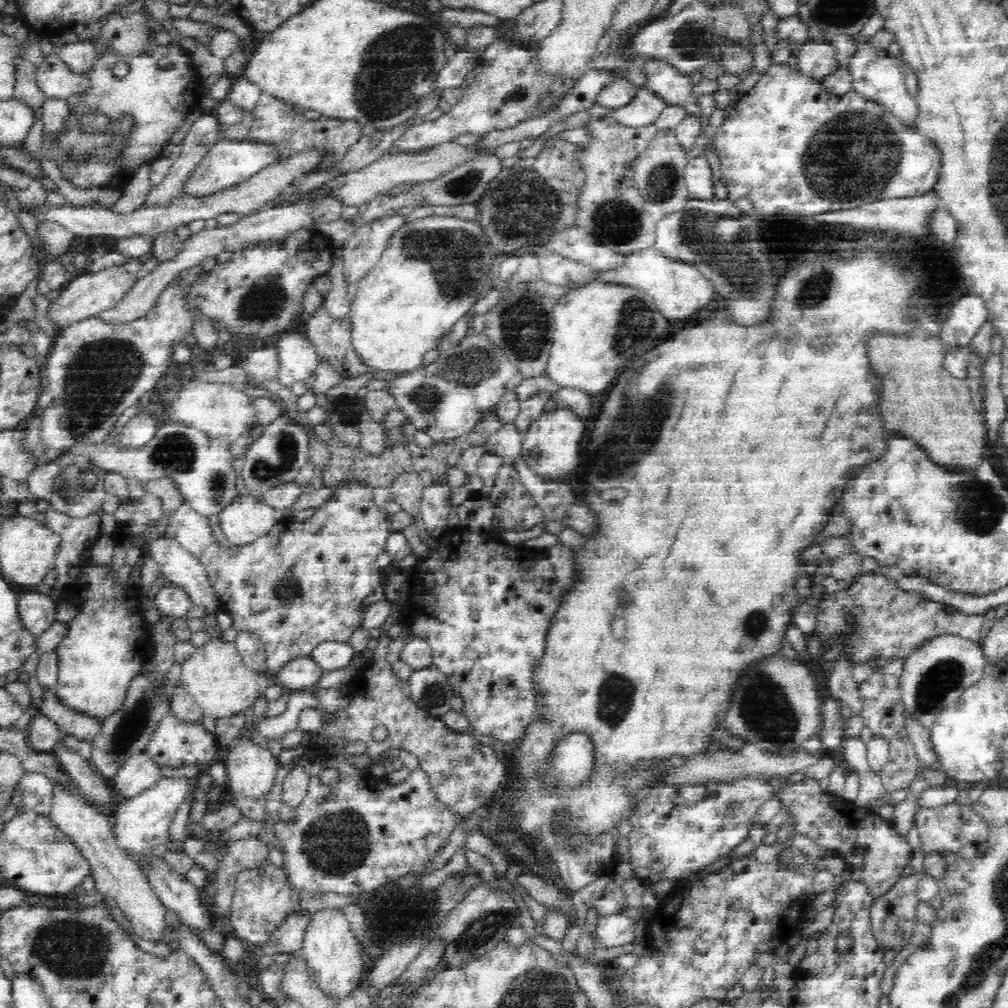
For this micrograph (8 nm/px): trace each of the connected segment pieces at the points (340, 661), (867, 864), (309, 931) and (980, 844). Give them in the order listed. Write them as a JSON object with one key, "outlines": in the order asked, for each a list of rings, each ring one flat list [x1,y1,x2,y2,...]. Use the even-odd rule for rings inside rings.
{"outlines":[[[325,640,317,642,308,655,320,669,331,671,348,665,356,653,345,640]],[[805,779,777,791,776,797,788,806,790,816,796,817,795,830,806,831,824,846,824,852,838,851,850,867,852,880,863,884,873,898,884,894,908,870,914,850,907,832,898,831,878,812,859,808,847,799,835,799,824,794,819,781]],[[324,906,310,913,306,930,303,930,300,949,316,984,330,996,347,996,353,993,362,978,363,960,355,945,355,932,351,928,344,906]],[[955,802,941,808,922,808,913,816,919,833,918,850,922,852,922,860,930,854,942,857,953,856,956,860,976,860,984,856,990,846,990,826,982,814,976,813,969,805,958,806]]]}

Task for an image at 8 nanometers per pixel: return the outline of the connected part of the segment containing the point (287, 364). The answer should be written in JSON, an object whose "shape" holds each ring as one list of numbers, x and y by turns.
{"shape":[[301,329,276,339,275,347,280,359,280,383,290,386,296,380,310,381,318,362,318,352]]}

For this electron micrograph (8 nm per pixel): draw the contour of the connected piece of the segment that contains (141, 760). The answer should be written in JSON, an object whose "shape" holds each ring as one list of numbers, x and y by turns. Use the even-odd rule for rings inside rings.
{"shape":[[144,751,126,756,118,763,118,768,111,774,116,792,120,797,131,797,148,788,160,778,160,767]]}

